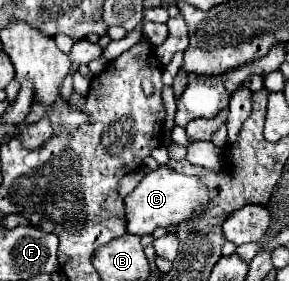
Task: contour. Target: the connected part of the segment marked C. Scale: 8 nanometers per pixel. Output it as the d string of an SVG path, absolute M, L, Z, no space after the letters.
M160 165L156 171L144 175L144 179L136 185L136 189L126 195L126 229L138 237L150 235L156 227L178 225L188 219L198 207L206 207L208 191L200 185L198 177L182 175L168 165Z

